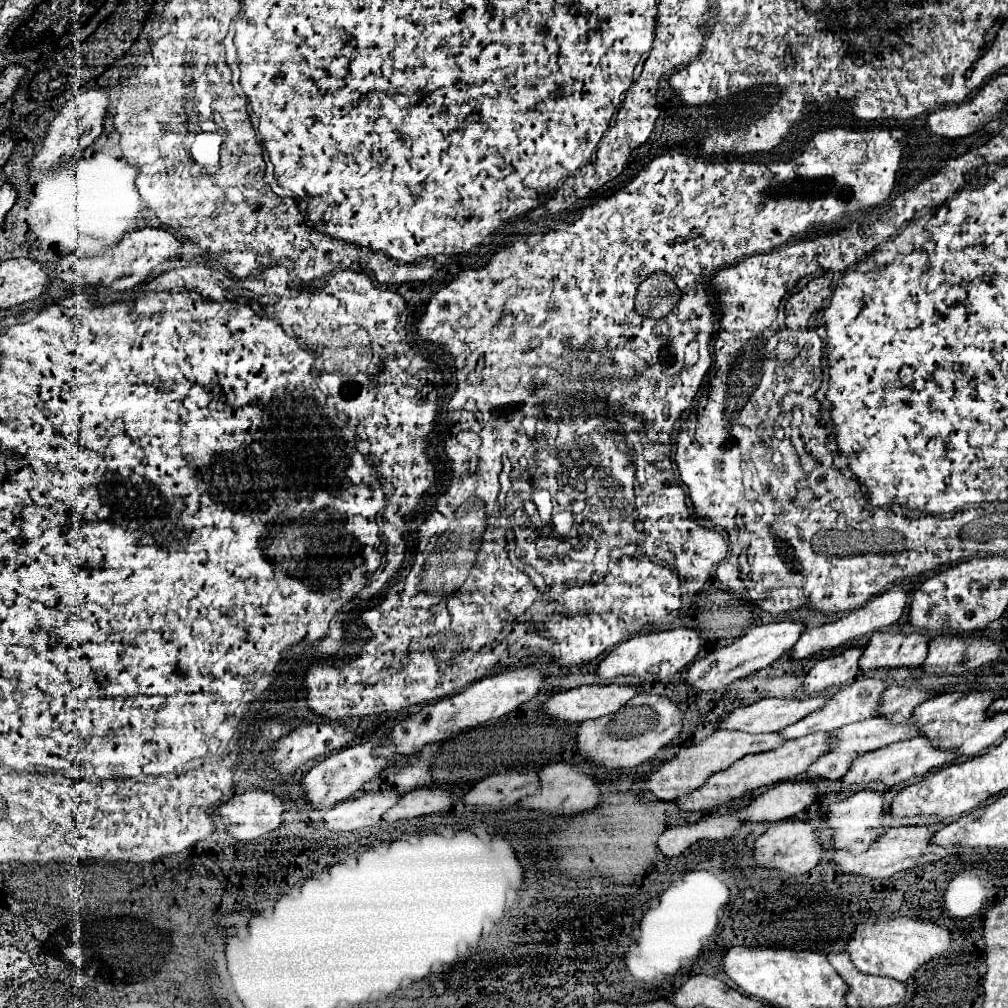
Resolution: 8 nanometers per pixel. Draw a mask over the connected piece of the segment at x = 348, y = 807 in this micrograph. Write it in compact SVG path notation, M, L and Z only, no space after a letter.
M394 790L366 792L360 798L340 802L332 806L324 820L334 832L352 832L358 828L374 826L382 820L382 814L390 810L400 800L400 794Z

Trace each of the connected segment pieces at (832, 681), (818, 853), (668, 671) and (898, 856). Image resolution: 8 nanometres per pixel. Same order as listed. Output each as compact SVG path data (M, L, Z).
M846 648L838 656L818 660L810 668L804 680L804 692L806 694L822 692L832 686L842 686L844 682L856 678L860 674L860 666L858 666L860 656L862 656L862 648Z
M788 818L774 822L754 844L754 854L756 862L766 868L780 868L790 876L806 874L812 870L820 858L826 854L826 848L820 842L820 832L814 828L812 820L798 820L798 818Z
M674 628L662 632L650 632L634 636L622 644L618 644L598 666L598 674L602 680L612 680L620 674L636 674L642 684L654 684L676 676L684 666L688 666L696 654L700 652L702 638L692 628Z
M898 826L898 828L886 828L886 832L874 842L866 852L854 854L848 850L836 850L832 860L836 864L838 874L860 874L860 876L870 876L870 878L888 878L898 870L908 870L920 864L934 862L946 854L960 852L962 848L940 848L930 842L934 836L934 826Z

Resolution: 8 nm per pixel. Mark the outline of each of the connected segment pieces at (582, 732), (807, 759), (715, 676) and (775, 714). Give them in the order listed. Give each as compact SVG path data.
M636 694L632 702L616 714L582 722L578 728L576 750L594 764L606 768L634 768L656 756L660 748L670 744L682 732L682 710L666 696Z
M816 732L816 734L804 736L804 738L788 740L784 746L780 746L780 748L776 748L776 750L770 750L770 752L748 754L748 756L744 756L742 760L734 762L730 768L712 774L712 776L706 780L704 786L692 790L692 792L686 794L686 796L676 798L674 802L676 802L680 808L684 808L684 810L706 810L706 808L724 804L724 802L728 802L728 800L732 800L732 798L738 798L738 796L742 796L742 794L746 794L746 792L758 790L758 788L762 788L762 786L766 786L766 784L782 782L782 780L792 780L792 778L800 776L802 772L806 772L812 762L816 762L820 756L824 756L824 752L828 752L828 748L832 748L832 744L834 744L832 734Z
M780 620L780 622L754 626L742 638L738 638L734 644L718 648L718 650L710 652L706 658L692 662L684 674L684 680L700 692L702 690L718 690L718 688L730 684L732 680L746 678L752 672L766 668L768 664L778 660L784 652L790 652L794 648L794 644L798 642L802 630L804 630L804 624L798 620Z
M808 696L808 698L764 698L756 704L744 706L744 708L736 708L726 720L720 722L720 728L724 730L742 730L742 732L750 732L750 734L758 734L758 732L780 732L786 726L794 724L796 720L802 720L804 716L808 716L808 712L816 712L816 708L822 708L828 698L832 696Z

